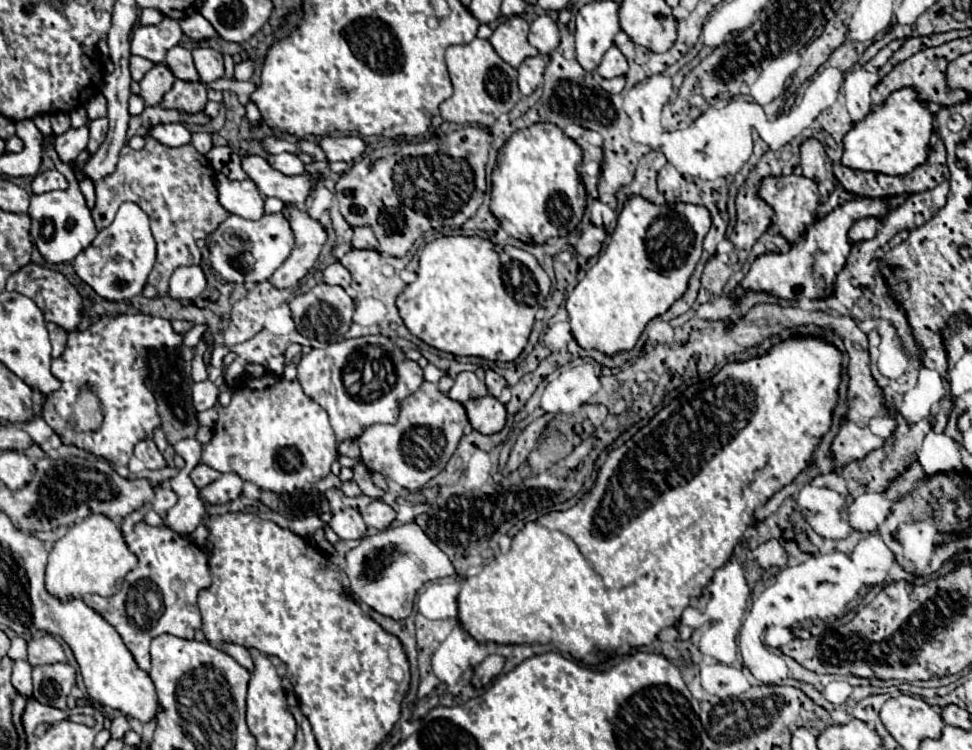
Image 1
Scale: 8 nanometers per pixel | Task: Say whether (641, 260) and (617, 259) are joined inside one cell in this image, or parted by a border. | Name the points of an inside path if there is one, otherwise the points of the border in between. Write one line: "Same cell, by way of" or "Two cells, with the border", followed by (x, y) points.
Same cell, by way of (625, 262)

